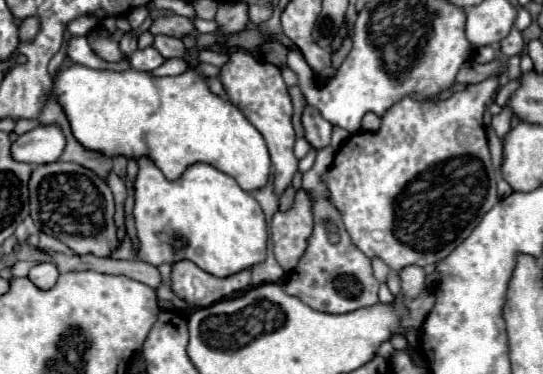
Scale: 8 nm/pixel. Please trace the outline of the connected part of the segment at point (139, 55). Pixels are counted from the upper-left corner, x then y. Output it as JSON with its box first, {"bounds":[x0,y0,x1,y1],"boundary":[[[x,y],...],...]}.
{"bounds":[127,47,167,71],"boundary":[[[147,47],[147,49],[143,49],[143,51],[137,49],[137,51],[135,51],[127,61],[129,61],[131,67],[137,69],[137,71],[153,71],[153,69],[161,67],[167,59],[163,59],[161,53],[159,53],[157,49]]]}

